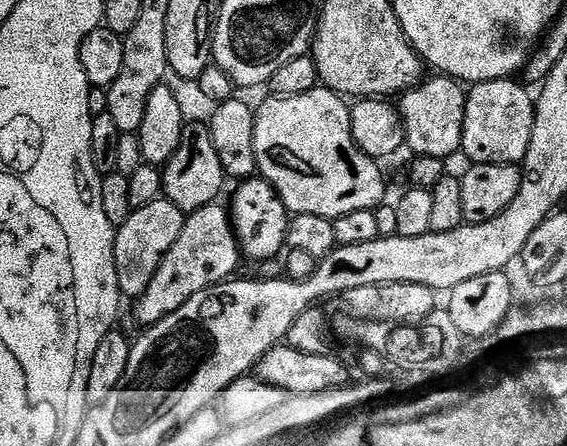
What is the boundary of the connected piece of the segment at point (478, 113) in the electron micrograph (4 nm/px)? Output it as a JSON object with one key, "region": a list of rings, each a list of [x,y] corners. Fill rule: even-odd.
{"region":[[[514,78],[494,79],[489,83],[476,83],[467,91],[467,104],[465,105],[465,125],[463,126],[462,154],[467,154],[472,164],[499,163],[502,165],[522,164],[523,158],[533,137],[535,124],[536,100],[521,84],[515,83]]]}

